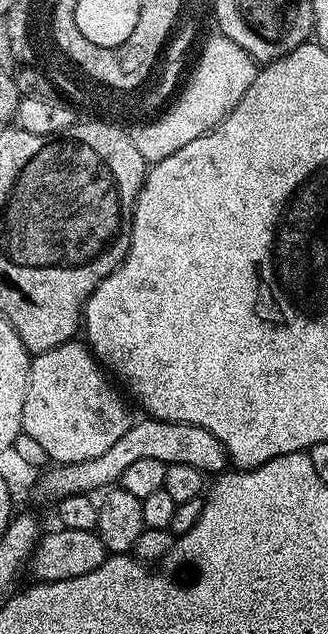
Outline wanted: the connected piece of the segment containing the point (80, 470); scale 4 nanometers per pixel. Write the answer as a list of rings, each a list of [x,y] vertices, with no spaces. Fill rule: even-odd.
[[[145,416],[142,419],[142,422],[134,421],[129,430],[123,432],[123,436],[119,436],[119,440],[115,440],[115,444],[111,444],[111,448],[107,448],[107,452],[103,452],[103,456],[95,456],[95,460],[57,464],[46,469],[40,475],[40,489],[45,489],[53,500],[76,494],[92,495],[93,490],[100,491],[110,484],[120,483],[124,470],[135,460],[159,460],[166,464],[191,464],[191,468],[200,470],[206,476],[220,475],[226,469],[227,455],[223,444],[215,436],[211,436],[211,432],[207,432],[207,428],[199,428],[195,424],[186,422],[164,422],[152,416]]]

